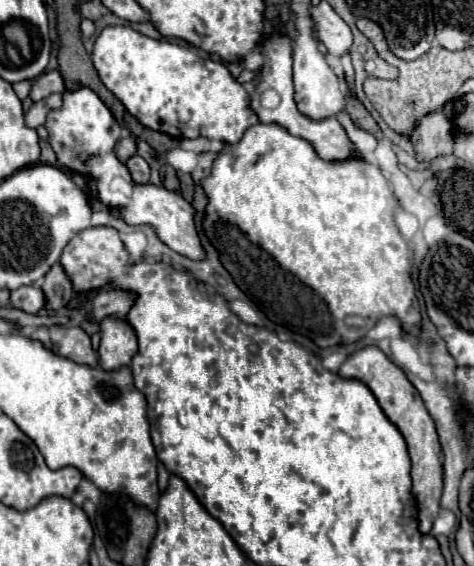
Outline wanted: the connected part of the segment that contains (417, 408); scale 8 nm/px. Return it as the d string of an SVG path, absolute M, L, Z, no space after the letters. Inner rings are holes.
M368 346L362 350L356 350L352 356L348 356L348 360L340 366L338 372L342 378L352 378L352 380L360 380L364 382L372 394L376 396L380 408L384 410L384 414L388 416L388 420L392 424L398 426L400 434L404 436L406 444L408 444L408 452L412 458L412 496L416 500L416 510L418 510L418 530L422 534L430 534L432 524L440 512L440 494L442 494L442 450L440 450L440 442L438 442L438 434L434 428L434 422L430 418L430 414L426 412L422 398L418 396L416 388L408 382L408 378L404 376L404 372L392 364L386 354L376 348L376 346Z

